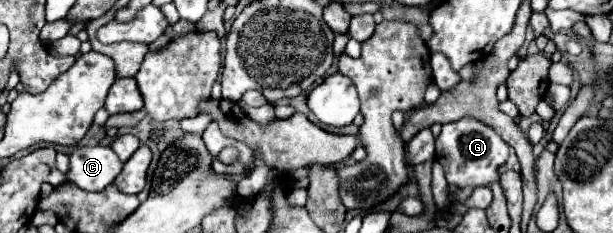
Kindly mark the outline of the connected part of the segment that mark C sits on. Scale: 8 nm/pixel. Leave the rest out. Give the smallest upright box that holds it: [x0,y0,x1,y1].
[66,145,124,191]

